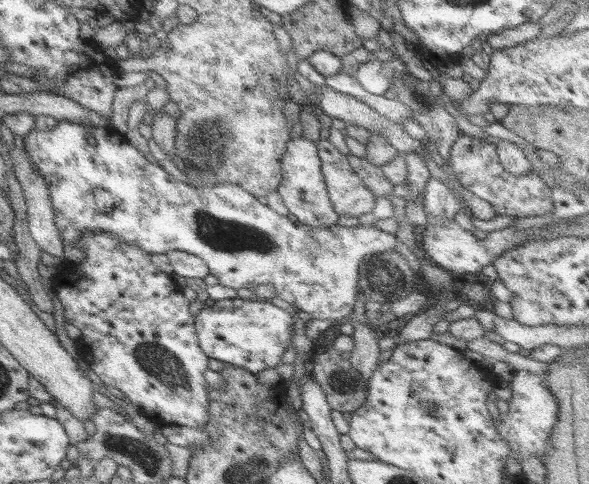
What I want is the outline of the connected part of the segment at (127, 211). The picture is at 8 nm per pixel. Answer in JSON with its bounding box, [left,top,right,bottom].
[22,121,397,321]

